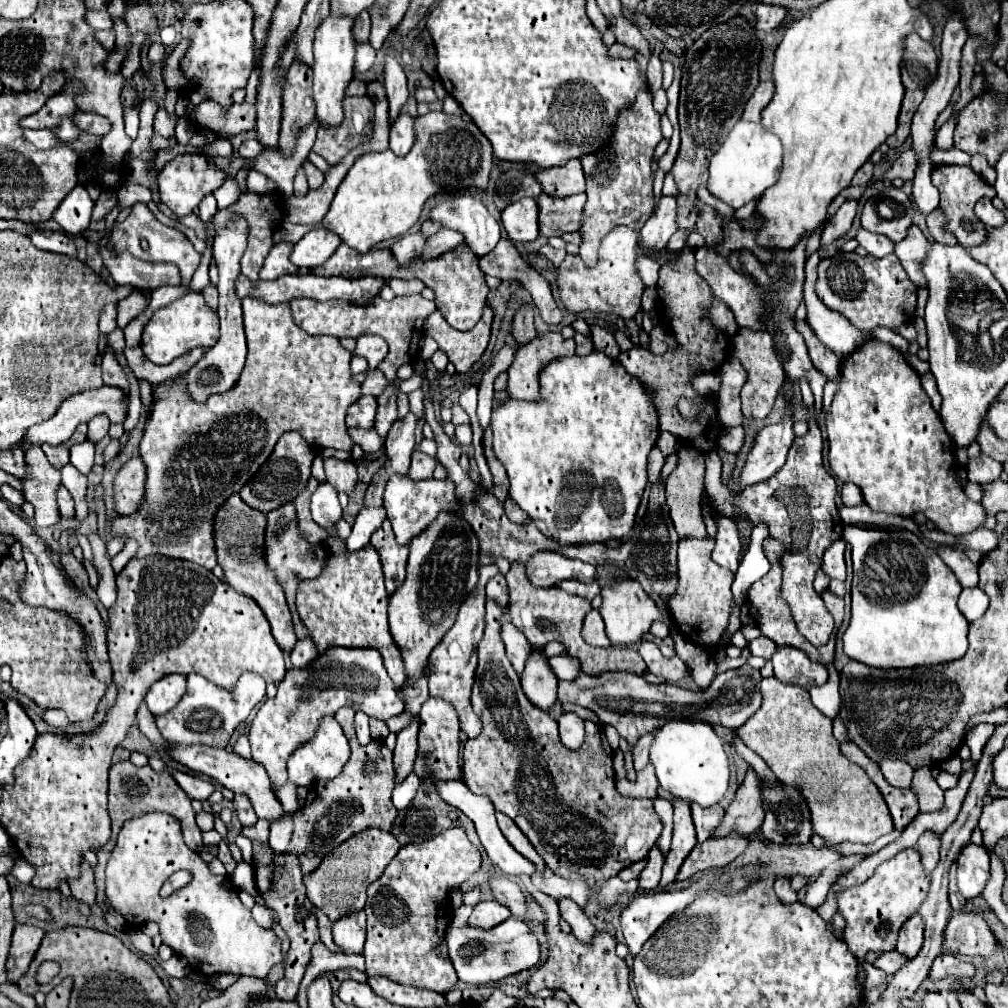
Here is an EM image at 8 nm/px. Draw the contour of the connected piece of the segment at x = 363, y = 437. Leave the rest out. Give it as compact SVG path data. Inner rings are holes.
M348 427L350 439L354 441L356 447L362 449L362 453L374 453L384 445L384 439L378 435L374 427L362 429L362 427Z

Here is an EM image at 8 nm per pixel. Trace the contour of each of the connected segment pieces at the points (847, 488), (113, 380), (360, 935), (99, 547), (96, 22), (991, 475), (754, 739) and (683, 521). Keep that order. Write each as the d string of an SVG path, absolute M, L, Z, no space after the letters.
M844 483L840 495L842 495L842 503L844 503L844 505L854 507L854 505L862 505L862 503L864 503L864 501L862 501L862 495L860 495L860 489L858 489L854 483Z
M106 353L102 357L102 379L104 379L104 385L116 385L116 387L122 387L128 391L126 375L124 375L122 367L116 363L112 353Z
M350 913L350 917L340 917L332 925L332 935L336 945L350 953L362 953L366 941L366 915Z
M92 533L90 537L92 543L92 551L94 551L94 561L96 561L96 571L100 575L100 585L98 585L98 599L100 603L110 609L116 601L116 575L110 567L110 561L106 557L106 547L102 543L102 539L98 537L98 533Z
M86 9L84 13L84 21L92 27L92 29L112 29L112 19L108 15L106 9L100 9L100 11L94 11L94 9Z
M980 455L976 461L968 463L968 483L978 483L978 485L988 485L990 481L996 481L1002 473L1002 463Z
M775 676L763 678L760 689L764 701L754 717L750 717L740 729L738 737L746 743L746 746L756 751L772 769L778 781L794 785L802 791L804 799L808 801L810 813L812 813L812 825L814 831L824 837L828 843L874 843L878 837L890 833L894 829L890 811L886 807L886 801L878 787L870 781L870 777L862 771L862 767L848 761L840 749L838 741L832 735L832 723L830 717L822 715L810 701L810 693L804 689L786 685Z
M682 445L678 451L678 467L666 479L666 499L668 499L666 505L680 539L706 537L706 525L702 521L702 509L700 509L702 491L704 491L704 455L688 445Z

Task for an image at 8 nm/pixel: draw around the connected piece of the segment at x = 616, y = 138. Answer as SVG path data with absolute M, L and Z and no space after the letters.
M640 89L634 105L630 105L630 109L622 109L622 113L618 115L618 127L614 127L614 133L604 153L590 153L588 157L580 159L586 177L588 201L582 213L582 229L578 229L578 233L582 237L580 257L586 261L586 265L596 263L596 251L608 231L618 225L640 231L644 221L652 215L654 193L650 161L660 141L660 113L656 113L652 107L650 89Z

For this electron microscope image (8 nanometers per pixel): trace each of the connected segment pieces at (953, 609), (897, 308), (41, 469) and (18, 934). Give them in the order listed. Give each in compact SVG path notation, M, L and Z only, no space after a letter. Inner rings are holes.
M846 527L844 529L844 539L846 543L850 543L852 547L852 561L854 561L854 581L852 581L852 617L850 617L850 625L842 637L842 643L844 643L844 653L854 659L854 661L860 661L864 665L870 665L870 667L878 667L878 669L910 669L910 667L922 667L922 665L936 665L936 663L948 663L948 661L954 661L958 657L962 657L968 649L968 621L962 617L960 609L956 607L956 601L958 601L958 595L962 591L956 575L952 573L952 569L938 557L938 553L934 549L928 549L920 537L912 531L906 531L906 529L862 529L862 527Z
M838 253L832 259L820 261L816 293L826 307L844 313L862 331L872 331L874 327L888 327L896 331L914 317L918 287L908 279L894 253L882 259Z
M30 445L30 449L24 449L26 453L26 465L30 465L30 477L22 477L22 491L24 497L34 505L34 523L38 527L52 527L60 523L60 511L56 501L56 491L62 485L60 471L46 461L44 451L40 445Z
M18 925L12 935L12 947L6 961L6 973L10 973L10 981L14 985L20 981L22 975L26 975L30 961L40 947L40 941L44 937L44 931L40 927L30 925Z

